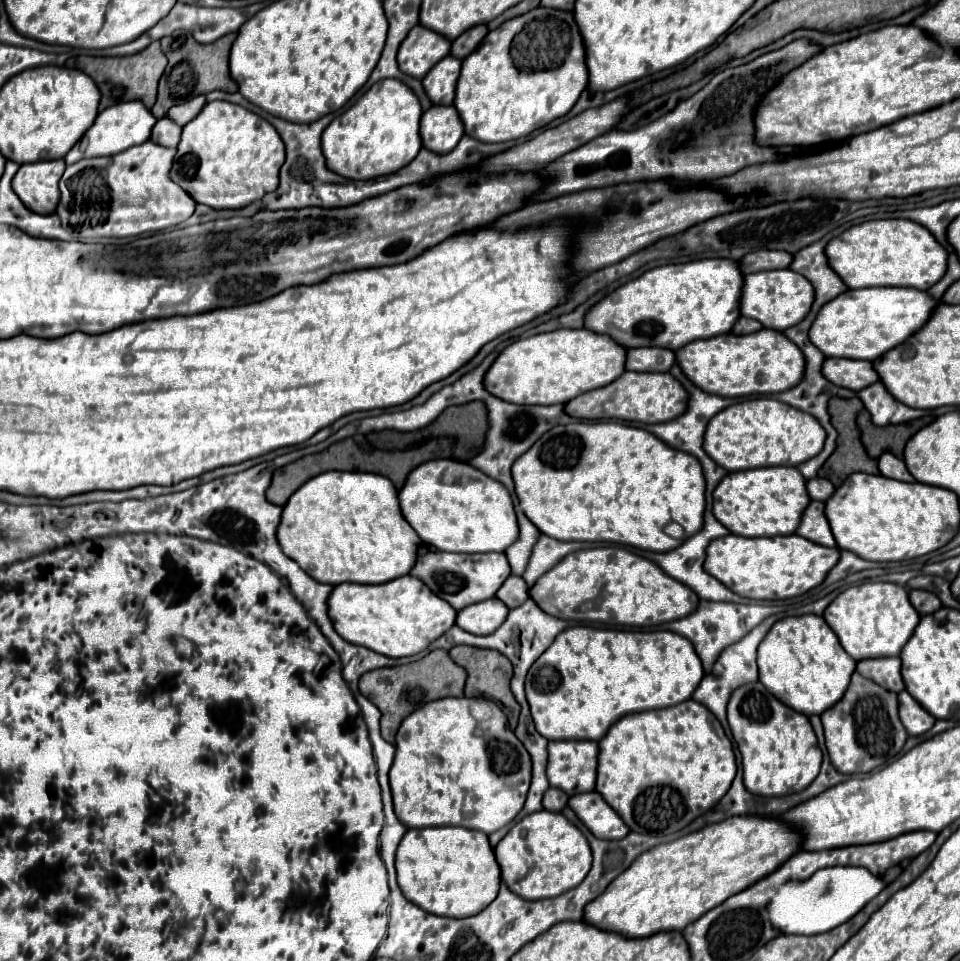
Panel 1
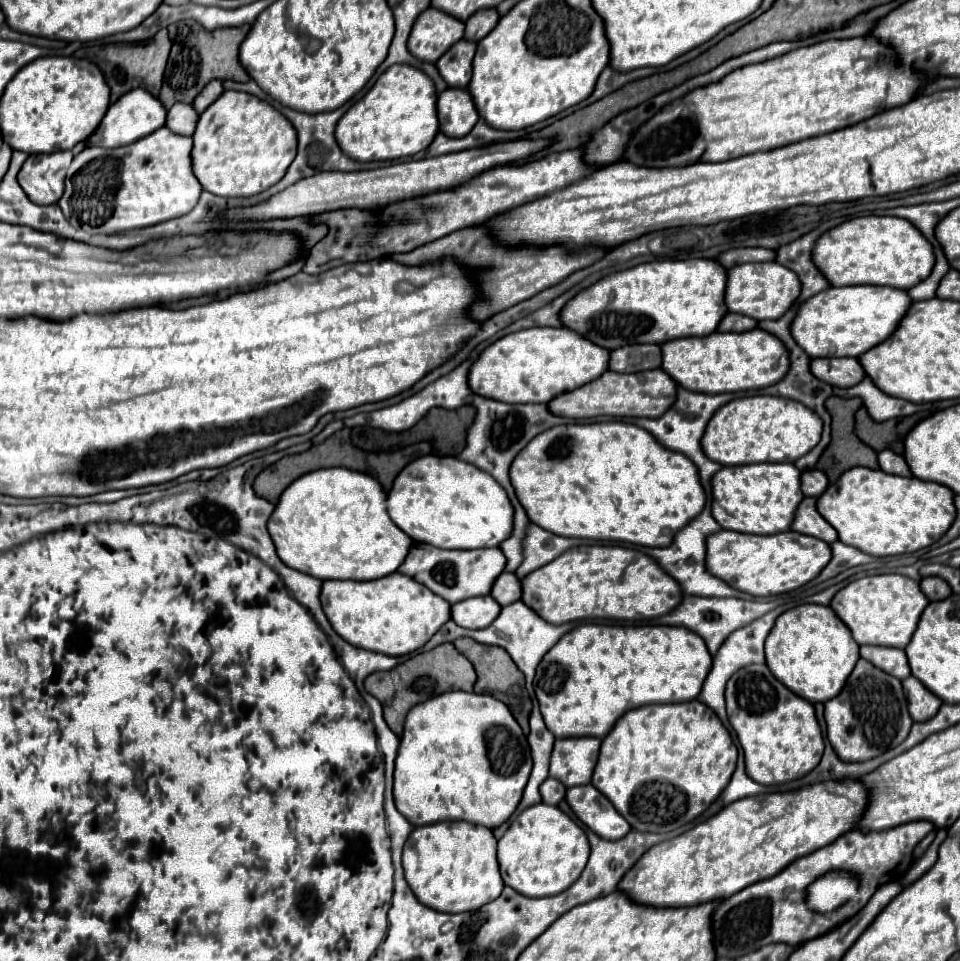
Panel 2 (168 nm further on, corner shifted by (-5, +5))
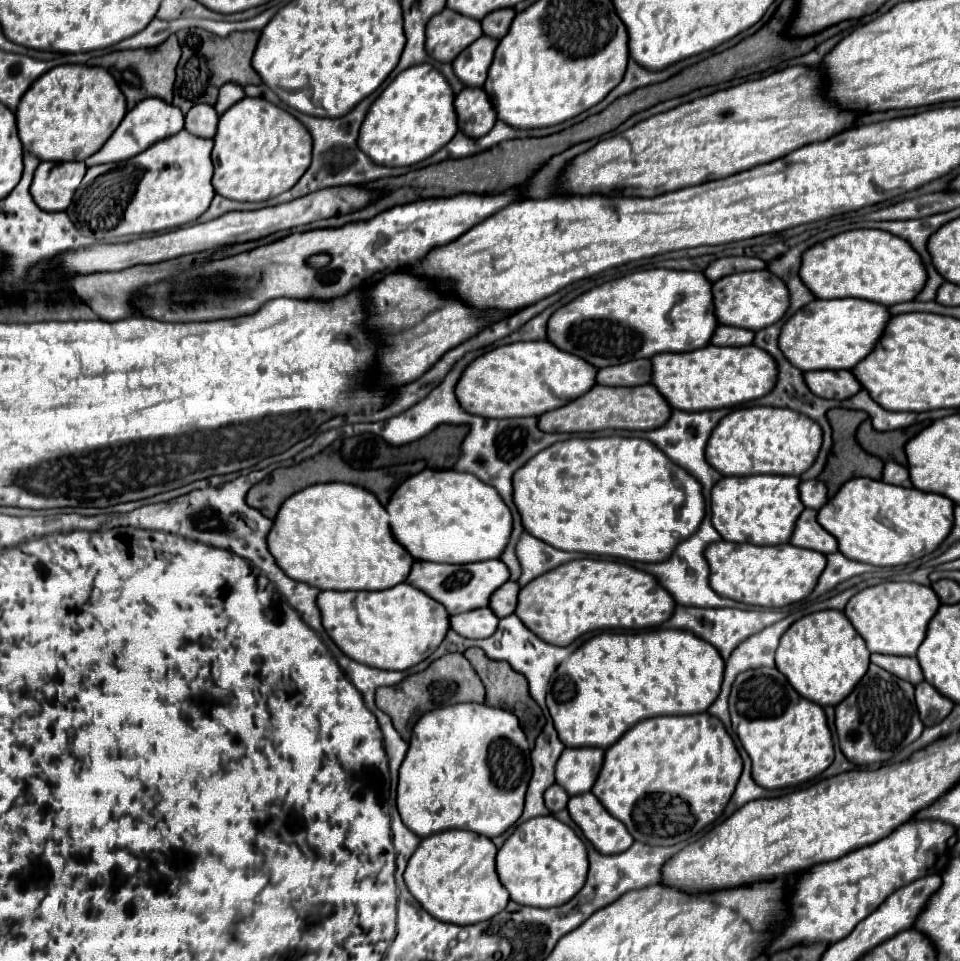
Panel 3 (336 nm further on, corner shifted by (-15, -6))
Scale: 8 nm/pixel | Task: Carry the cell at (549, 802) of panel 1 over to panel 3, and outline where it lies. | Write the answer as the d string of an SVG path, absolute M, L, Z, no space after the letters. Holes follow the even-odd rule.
M553 784L545 790L545 806L549 808L549 812L559 812L567 806L569 802L569 794L559 786L559 784Z

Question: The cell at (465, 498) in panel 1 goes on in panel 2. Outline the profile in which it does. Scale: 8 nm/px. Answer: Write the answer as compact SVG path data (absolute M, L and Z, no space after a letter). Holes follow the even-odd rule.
M425 455L411 461L397 475L393 489L389 491L389 513L391 513L391 519L405 533L409 533L411 539L423 541L441 549L481 549L475 545L499 547L513 531L513 505L505 489L501 489L501 485L497 485L497 481L489 477L489 473L457 457Z

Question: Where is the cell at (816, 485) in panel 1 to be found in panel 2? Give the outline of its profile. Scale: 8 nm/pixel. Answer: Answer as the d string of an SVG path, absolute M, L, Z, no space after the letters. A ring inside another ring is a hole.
M811 469L801 473L801 489L805 497L821 497L821 493L825 493L827 487L829 487L829 481L823 471Z

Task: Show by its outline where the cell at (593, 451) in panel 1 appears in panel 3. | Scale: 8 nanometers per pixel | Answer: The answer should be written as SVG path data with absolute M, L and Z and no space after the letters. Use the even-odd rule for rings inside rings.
M621 436L571 438L571 440L557 442L549 448L545 448L543 452L533 456L523 468L519 468L519 472L515 472L515 476L513 476L513 502L521 514L521 522L523 522L525 532L551 544L553 548L563 548L567 552L613 556L613 558L631 560L631 562L663 562L663 560L667 560L667 556L671 556L671 552L675 550L675 544L679 544L679 540L687 540L687 536L691 536L691 532L695 532L695 528L699 528L699 524L705 516L705 500L701 494L701 484L689 472L685 472L683 468L679 468L677 464L667 460L667 456L663 456L663 452L659 452L659 448L655 448L655 444L651 444L649 440L621 438Z

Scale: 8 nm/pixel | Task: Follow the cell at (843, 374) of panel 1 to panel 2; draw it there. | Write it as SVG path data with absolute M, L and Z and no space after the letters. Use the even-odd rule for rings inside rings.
M825 357L811 361L811 373L835 387L853 387L861 383L867 373L855 357Z

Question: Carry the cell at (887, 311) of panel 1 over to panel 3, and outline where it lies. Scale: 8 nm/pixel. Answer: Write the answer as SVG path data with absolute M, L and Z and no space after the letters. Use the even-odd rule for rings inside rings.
M859 298L813 300L797 310L781 328L779 350L801 372L809 370L851 370L863 360L887 326L889 312L881 304Z

